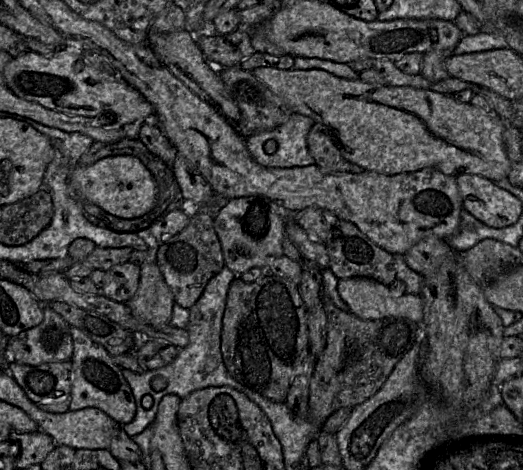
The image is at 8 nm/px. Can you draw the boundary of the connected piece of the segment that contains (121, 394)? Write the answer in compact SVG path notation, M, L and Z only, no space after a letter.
M71 327L73 354L70 359L73 369L71 403L69 410L96 407L115 420L119 425L130 423L136 414L135 399L129 383L103 346L92 341L78 328Z

